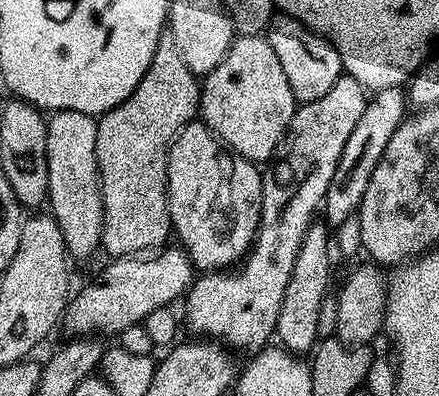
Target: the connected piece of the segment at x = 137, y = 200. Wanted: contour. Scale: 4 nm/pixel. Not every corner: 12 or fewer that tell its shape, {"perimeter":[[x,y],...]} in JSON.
{"perimeter":[[162,33],[97,118],[100,249],[171,238],[167,160],[201,82]]}

